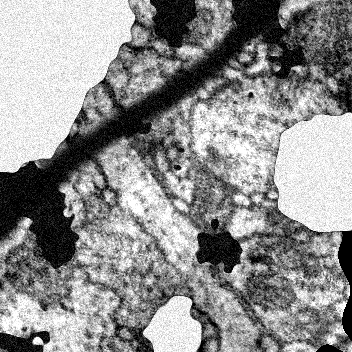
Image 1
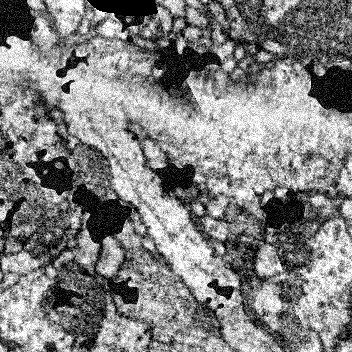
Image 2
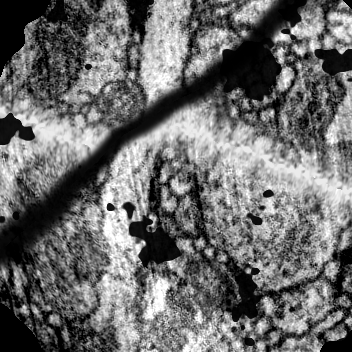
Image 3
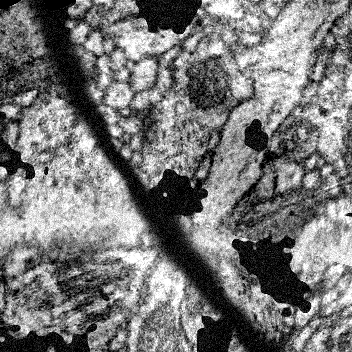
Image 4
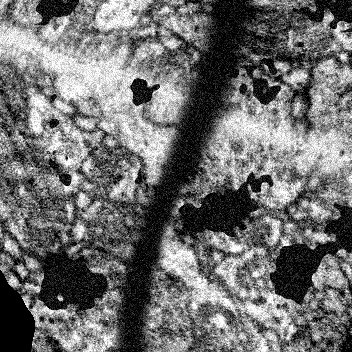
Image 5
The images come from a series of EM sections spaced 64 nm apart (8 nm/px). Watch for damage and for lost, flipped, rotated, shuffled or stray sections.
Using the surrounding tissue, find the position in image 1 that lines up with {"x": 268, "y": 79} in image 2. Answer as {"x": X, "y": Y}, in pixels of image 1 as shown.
{"x": 272, "y": 83}

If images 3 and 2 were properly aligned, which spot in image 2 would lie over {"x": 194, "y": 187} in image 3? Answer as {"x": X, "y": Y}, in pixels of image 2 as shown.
{"x": 226, "y": 200}

